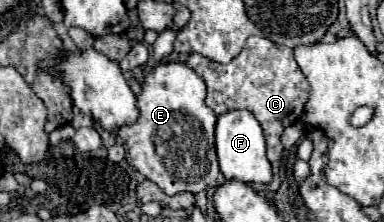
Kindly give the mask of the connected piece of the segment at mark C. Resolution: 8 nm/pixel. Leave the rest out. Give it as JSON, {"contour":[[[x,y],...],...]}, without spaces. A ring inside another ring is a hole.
{"contour":[[[250,36],[244,50],[228,64],[218,64],[200,54],[190,54],[186,64],[198,76],[204,78],[208,86],[206,104],[218,116],[230,110],[240,110],[240,108],[250,110],[264,130],[266,146],[268,146],[268,160],[270,162],[280,160],[284,152],[280,136],[286,126],[294,124],[302,116],[304,104],[308,100],[308,92],[310,92],[306,76],[302,74],[300,66],[294,60],[294,50],[288,46],[280,46],[262,36]],[[290,82],[296,82],[296,84],[290,84]]]}

